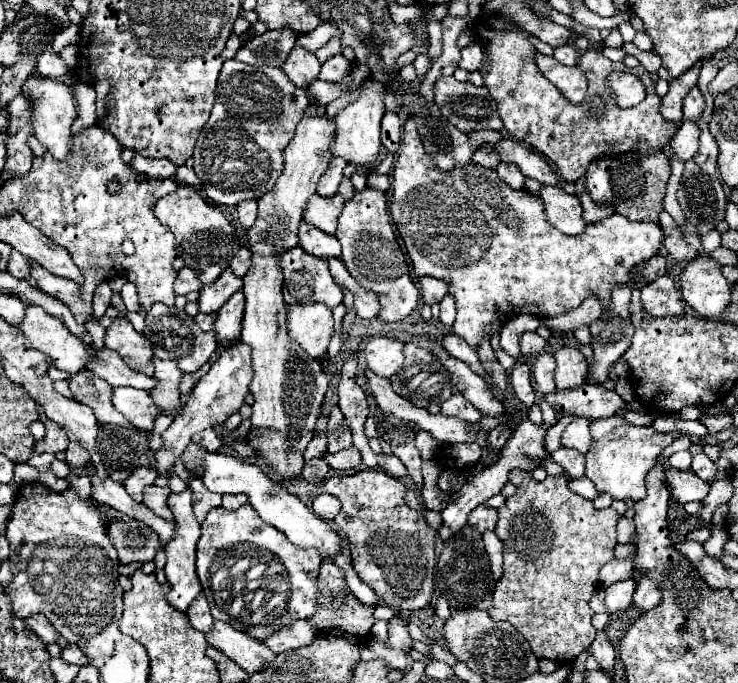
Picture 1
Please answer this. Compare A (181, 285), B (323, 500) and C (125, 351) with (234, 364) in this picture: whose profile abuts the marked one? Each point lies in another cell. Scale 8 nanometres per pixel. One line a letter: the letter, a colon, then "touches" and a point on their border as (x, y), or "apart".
A: apart
B: apart
C: apart

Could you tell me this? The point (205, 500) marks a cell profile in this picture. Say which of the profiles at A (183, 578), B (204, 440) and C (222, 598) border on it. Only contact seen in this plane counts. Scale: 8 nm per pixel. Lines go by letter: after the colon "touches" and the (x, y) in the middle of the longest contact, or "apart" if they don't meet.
A: touches (192, 506)
B: apart
C: touches (208, 512)

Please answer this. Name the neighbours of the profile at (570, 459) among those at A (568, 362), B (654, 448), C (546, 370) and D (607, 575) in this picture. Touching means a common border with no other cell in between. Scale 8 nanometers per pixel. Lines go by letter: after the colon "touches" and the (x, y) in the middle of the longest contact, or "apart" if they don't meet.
A: apart
B: touches (585, 465)
C: apart
D: apart

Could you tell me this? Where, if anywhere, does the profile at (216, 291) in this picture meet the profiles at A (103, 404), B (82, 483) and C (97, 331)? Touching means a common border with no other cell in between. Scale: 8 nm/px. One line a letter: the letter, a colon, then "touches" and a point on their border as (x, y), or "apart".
A: apart
B: apart
C: apart

